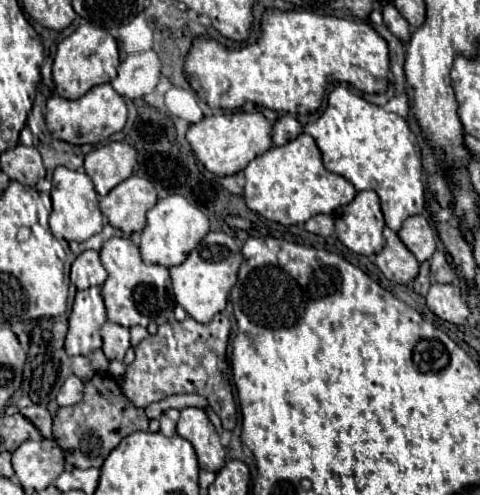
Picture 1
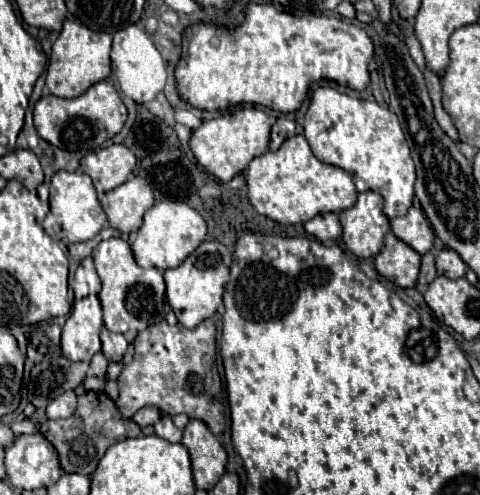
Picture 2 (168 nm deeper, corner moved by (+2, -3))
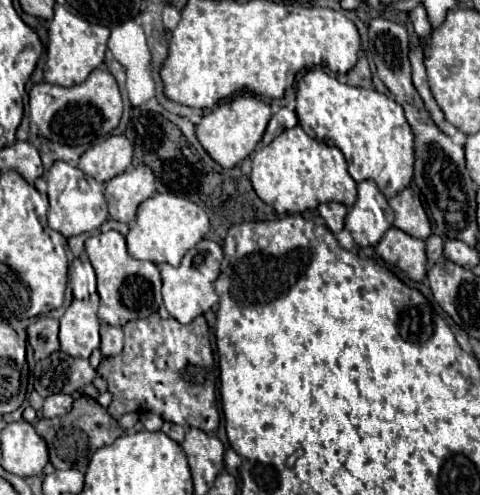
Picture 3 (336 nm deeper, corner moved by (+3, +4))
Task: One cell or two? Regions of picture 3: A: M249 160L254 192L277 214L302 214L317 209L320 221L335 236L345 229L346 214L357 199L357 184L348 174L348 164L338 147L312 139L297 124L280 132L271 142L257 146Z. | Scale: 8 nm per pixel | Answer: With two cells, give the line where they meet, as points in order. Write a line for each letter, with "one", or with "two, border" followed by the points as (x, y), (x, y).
A: two, border (349, 207), (345, 204), (331, 201), (323, 202), (317, 208)

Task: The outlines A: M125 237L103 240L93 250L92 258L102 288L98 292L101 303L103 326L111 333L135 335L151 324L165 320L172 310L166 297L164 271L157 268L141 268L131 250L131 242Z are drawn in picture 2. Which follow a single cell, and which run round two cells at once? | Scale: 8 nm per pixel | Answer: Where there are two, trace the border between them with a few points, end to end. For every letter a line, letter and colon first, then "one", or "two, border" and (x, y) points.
A: one

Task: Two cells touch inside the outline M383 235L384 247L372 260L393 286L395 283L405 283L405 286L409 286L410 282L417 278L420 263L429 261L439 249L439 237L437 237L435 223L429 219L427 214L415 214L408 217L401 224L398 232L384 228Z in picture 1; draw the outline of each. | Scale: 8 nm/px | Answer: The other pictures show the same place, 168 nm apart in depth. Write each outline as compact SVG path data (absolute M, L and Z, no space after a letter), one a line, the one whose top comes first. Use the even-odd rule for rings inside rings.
M415 214L405 219L399 228L398 236L402 238L407 249L415 254L419 264L429 261L439 249L435 223L427 214Z
M384 228L384 247L380 253L373 257L373 262L385 275L391 285L405 283L409 286L417 278L420 268L415 254L411 253L407 246L402 243L398 232Z

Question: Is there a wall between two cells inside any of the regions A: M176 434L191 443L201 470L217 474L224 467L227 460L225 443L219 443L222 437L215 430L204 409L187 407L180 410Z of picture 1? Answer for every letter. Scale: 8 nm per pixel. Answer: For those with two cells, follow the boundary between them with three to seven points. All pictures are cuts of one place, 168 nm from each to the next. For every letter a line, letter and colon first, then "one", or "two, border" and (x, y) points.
A: one

